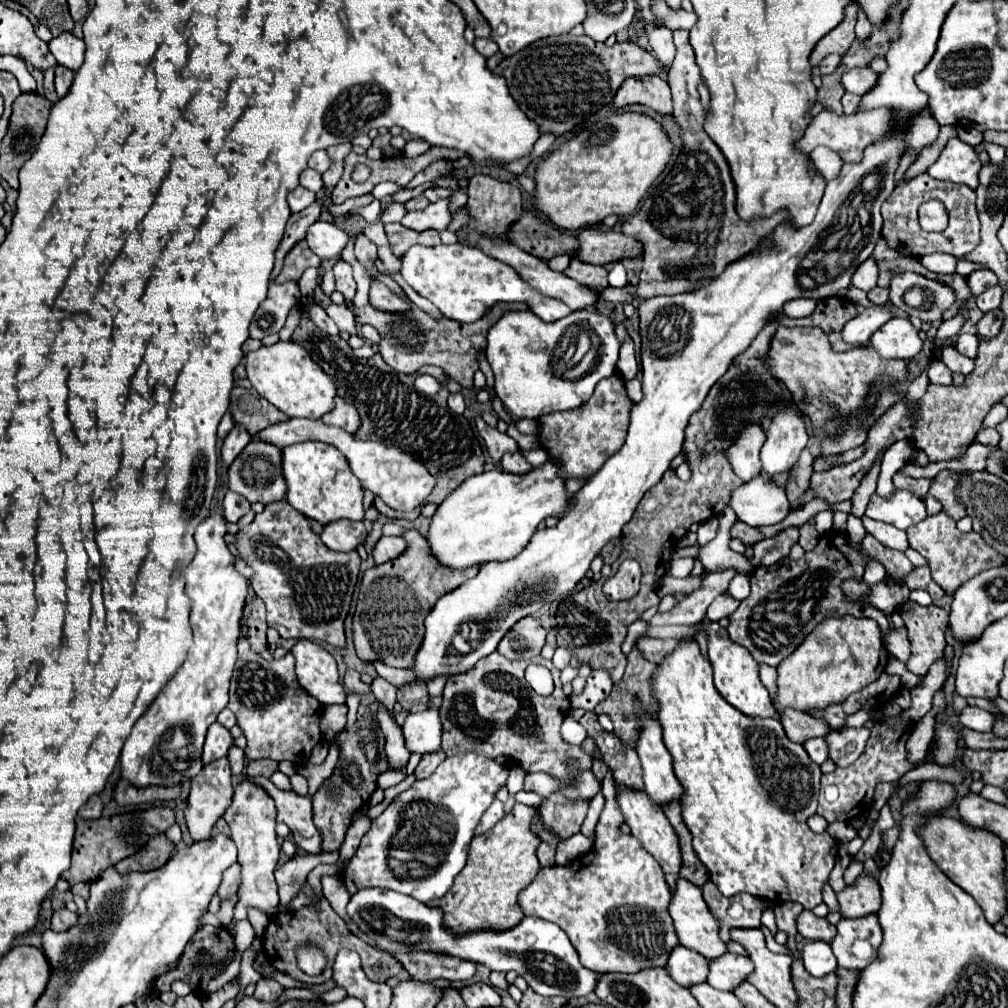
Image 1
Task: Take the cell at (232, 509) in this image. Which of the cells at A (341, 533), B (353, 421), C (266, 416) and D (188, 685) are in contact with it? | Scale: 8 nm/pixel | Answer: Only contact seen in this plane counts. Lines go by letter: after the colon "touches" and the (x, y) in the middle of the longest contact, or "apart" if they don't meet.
A: apart
B: apart
C: apart
D: touches (223, 515)

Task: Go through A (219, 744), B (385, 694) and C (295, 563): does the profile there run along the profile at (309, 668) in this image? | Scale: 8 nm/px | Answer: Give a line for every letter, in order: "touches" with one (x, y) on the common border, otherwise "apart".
A: apart
B: apart
C: touches (311, 640)

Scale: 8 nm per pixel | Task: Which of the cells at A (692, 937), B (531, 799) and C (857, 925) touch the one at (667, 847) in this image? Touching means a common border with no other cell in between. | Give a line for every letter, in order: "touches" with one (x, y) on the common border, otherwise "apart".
A: touches (675, 885)
B: apart
C: apart

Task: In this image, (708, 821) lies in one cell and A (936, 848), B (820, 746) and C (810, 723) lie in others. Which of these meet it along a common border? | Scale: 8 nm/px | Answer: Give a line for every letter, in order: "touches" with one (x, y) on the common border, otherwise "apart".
A: apart
B: touches (809, 756)
C: touches (786, 733)

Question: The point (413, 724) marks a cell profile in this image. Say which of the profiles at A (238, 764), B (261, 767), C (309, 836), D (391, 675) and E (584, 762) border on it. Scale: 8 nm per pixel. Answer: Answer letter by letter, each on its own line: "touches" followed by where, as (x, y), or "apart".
A: apart
B: apart
C: apart
D: apart
E: touches (441, 728)

